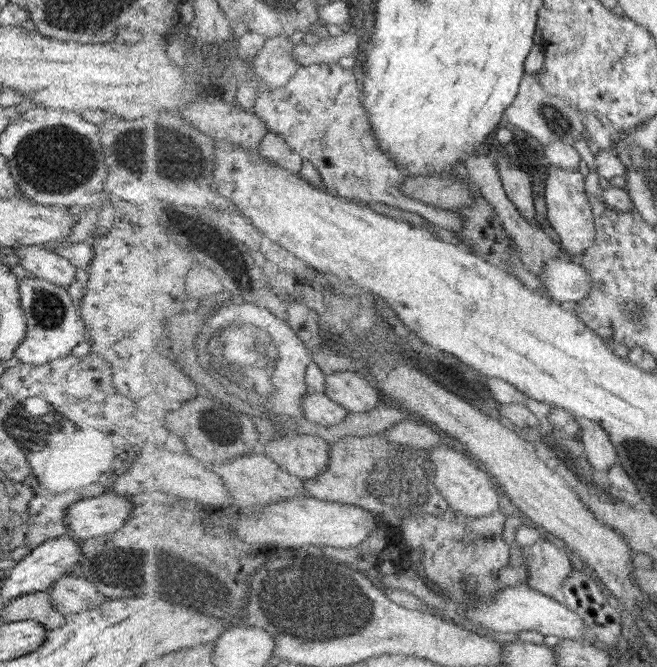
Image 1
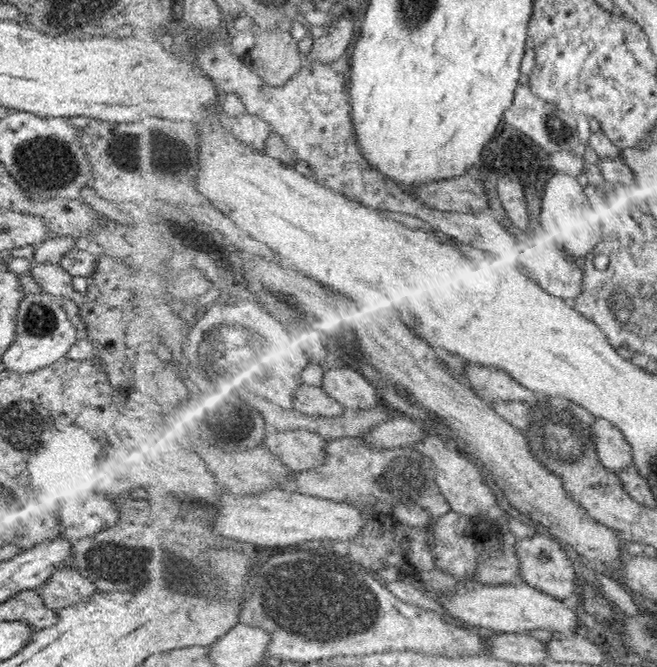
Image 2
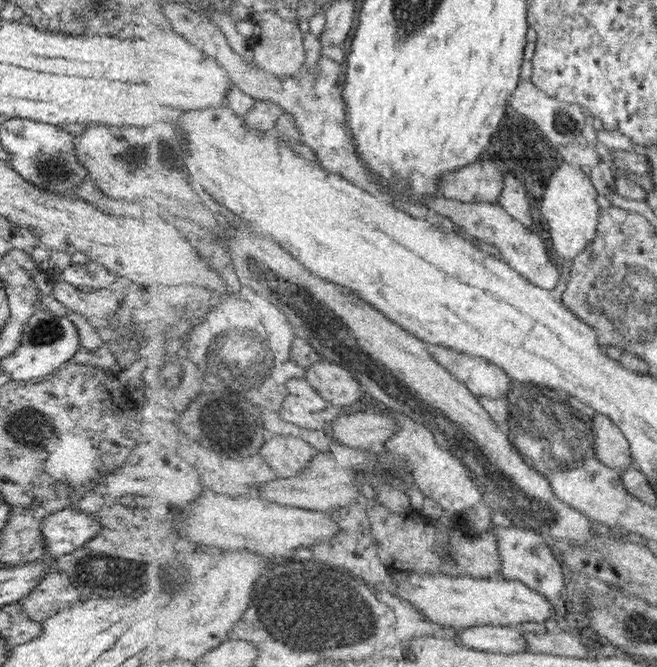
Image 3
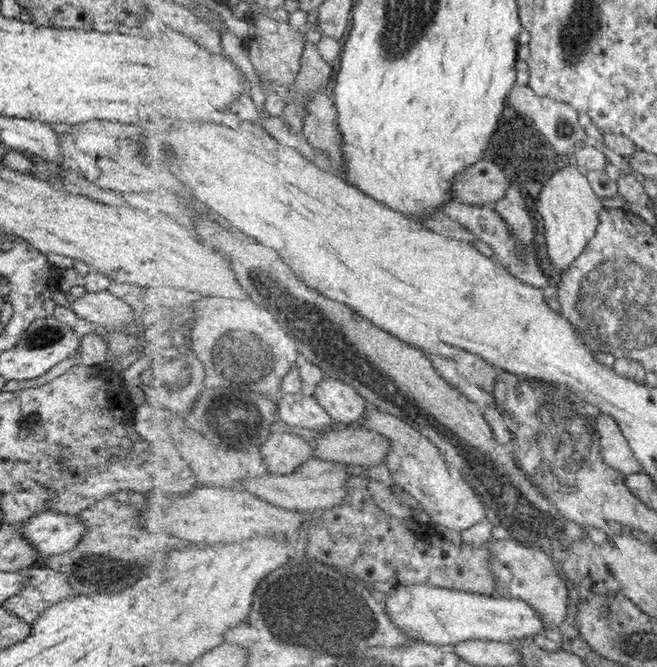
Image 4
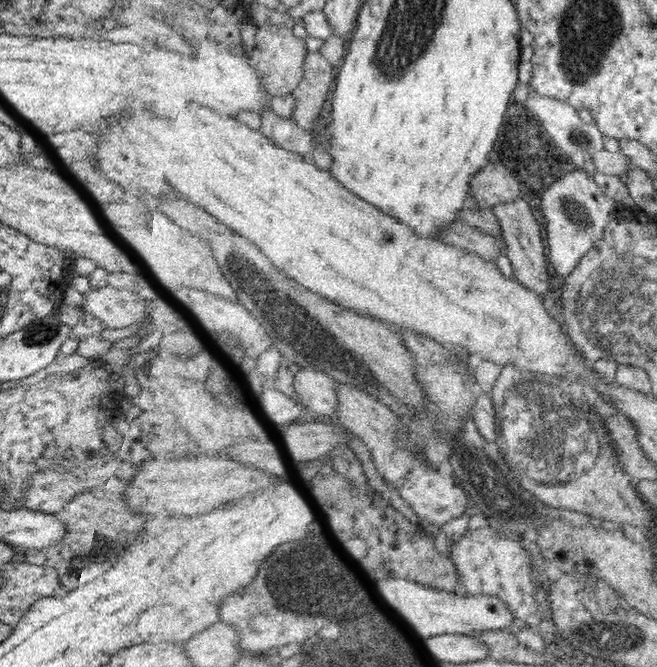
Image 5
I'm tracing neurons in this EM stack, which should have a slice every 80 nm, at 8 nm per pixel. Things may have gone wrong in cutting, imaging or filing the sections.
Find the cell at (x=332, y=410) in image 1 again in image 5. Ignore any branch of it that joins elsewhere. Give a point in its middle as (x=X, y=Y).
(x=276, y=408)

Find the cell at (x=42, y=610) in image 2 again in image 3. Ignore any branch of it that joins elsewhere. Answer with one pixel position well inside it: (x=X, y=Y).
(x=8, y=623)

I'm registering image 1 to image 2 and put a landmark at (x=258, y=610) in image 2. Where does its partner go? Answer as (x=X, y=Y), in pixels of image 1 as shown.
(x=252, y=613)

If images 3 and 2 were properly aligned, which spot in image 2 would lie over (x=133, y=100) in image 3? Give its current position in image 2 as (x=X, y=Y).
(x=124, y=95)

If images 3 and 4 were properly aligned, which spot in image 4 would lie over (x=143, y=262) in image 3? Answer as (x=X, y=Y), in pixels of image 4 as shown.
(x=147, y=262)

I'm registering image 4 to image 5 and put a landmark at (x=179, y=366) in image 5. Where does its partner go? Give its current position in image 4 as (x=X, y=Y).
(x=170, y=396)

